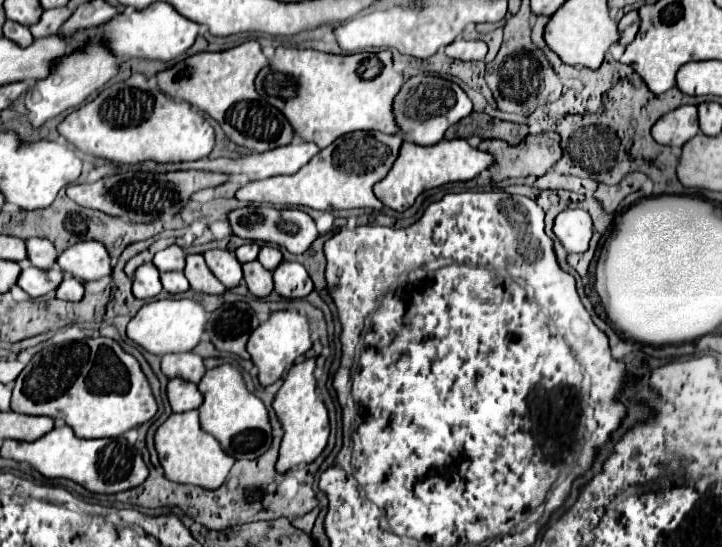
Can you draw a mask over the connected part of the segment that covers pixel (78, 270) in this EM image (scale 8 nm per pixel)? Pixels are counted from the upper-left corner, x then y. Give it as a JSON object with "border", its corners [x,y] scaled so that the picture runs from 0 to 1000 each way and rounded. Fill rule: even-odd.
{"border":[[[112,442],[101,453],[93,453],[79,472],[79,483],[87,497],[101,501],[112,516],[154,505],[154,472],[145,450],[134,442]]]}

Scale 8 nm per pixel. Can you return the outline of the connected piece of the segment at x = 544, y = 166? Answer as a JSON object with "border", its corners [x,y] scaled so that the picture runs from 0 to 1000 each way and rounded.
{"border":[[[752,241],[752,245],[741,245],[741,249],[733,245],[716,267],[705,267],[694,256],[666,256],[666,263],[661,271],[683,282],[683,289],[686,289],[686,296],[677,303],[680,329],[697,329],[697,325],[713,325],[713,322],[752,322],[777,289],[771,241]]]}

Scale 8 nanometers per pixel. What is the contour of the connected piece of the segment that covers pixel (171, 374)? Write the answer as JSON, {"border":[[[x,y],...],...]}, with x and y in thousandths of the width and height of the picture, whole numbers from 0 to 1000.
{"border":[[[267,644],[253,647],[229,647],[223,658],[223,676],[231,691],[253,691],[262,698],[276,698],[284,684],[281,654]]]}

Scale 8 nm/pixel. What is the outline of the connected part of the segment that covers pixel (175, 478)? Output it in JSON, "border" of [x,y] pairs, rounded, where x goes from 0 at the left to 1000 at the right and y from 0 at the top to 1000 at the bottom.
{"border":[[[273,750],[237,757],[215,786],[215,823],[229,859],[229,874],[234,874],[237,881],[267,885],[267,888],[278,888],[287,896],[303,892],[312,881],[320,852],[325,848],[320,834],[312,834],[312,826],[306,826],[306,815],[301,812],[301,804],[295,804],[295,797],[278,786]]]}

